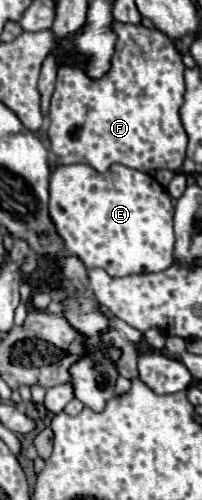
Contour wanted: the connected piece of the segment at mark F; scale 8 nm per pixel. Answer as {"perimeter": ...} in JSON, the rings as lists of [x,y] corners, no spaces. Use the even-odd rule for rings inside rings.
{"perimeter":[[[114,23],[118,35],[116,53],[110,71],[100,79],[88,79],[80,69],[60,65],[58,81],[50,103],[48,119],[48,139],[50,149],[56,155],[56,165],[88,163],[96,171],[108,171],[112,163],[126,165],[138,171],[180,171],[186,159],[186,133],[180,123],[180,107],[184,103],[184,63],[176,45],[158,29],[146,29],[142,25]]]}

